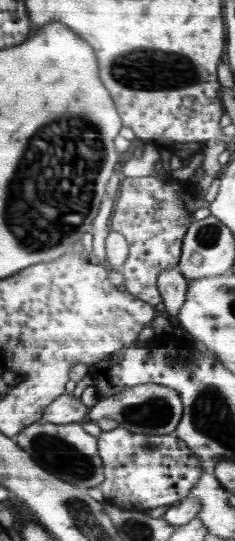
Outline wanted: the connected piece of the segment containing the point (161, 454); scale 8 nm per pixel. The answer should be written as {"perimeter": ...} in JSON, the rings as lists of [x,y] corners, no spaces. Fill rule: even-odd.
{"perimeter":[[[120,426],[110,432],[102,431],[97,441],[101,460],[105,464],[105,480],[99,486],[104,494],[105,505],[140,512],[148,512],[163,506],[173,507],[189,496],[204,472],[200,466],[202,460],[175,433],[146,436],[132,433]]]}

